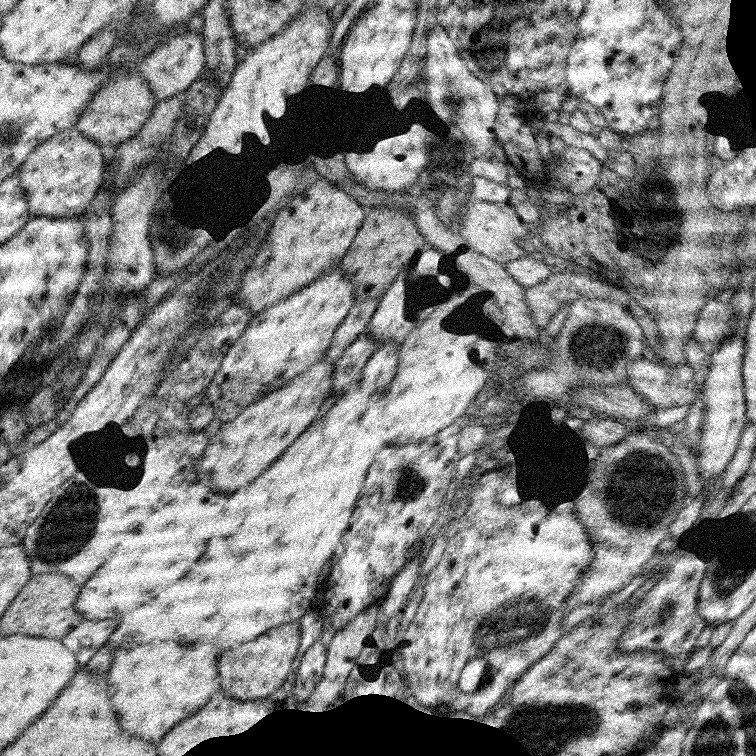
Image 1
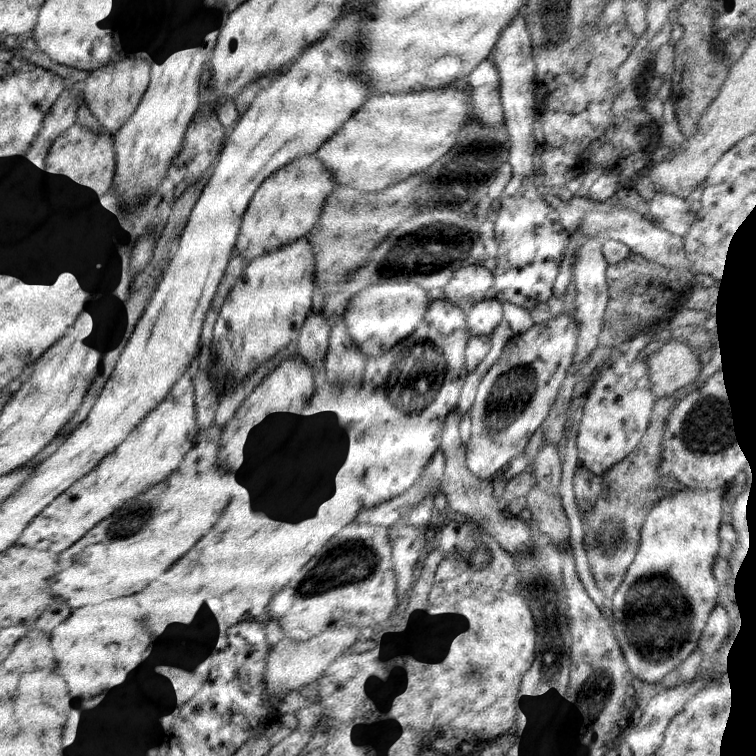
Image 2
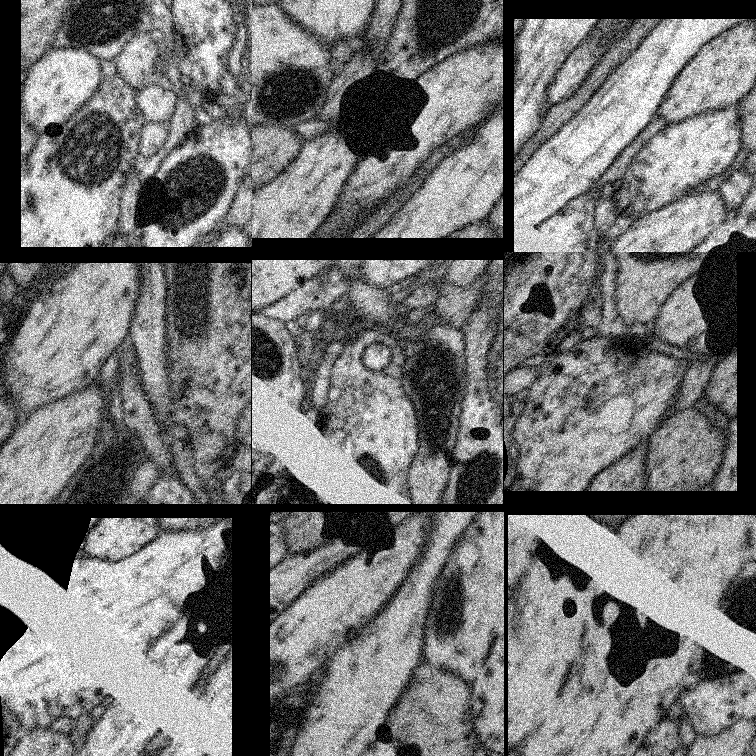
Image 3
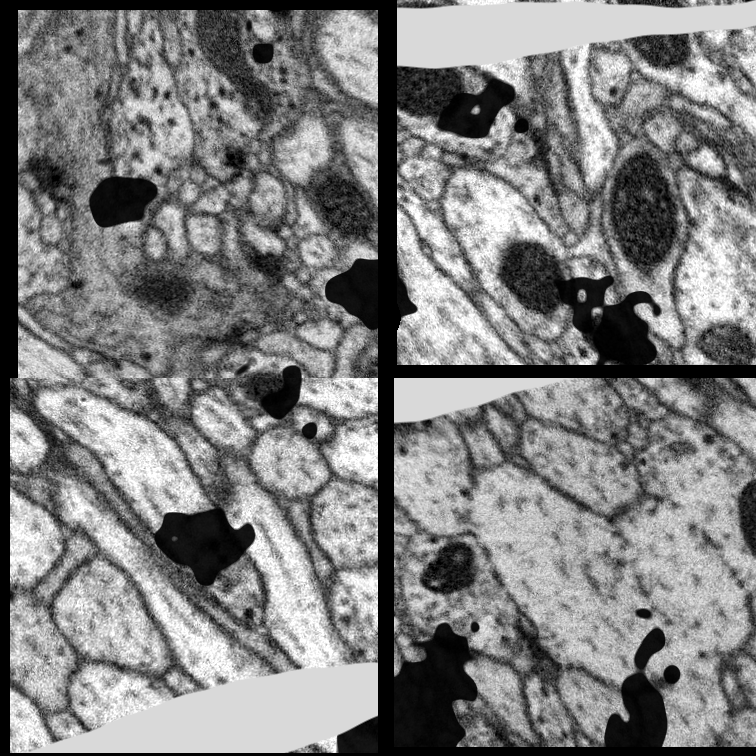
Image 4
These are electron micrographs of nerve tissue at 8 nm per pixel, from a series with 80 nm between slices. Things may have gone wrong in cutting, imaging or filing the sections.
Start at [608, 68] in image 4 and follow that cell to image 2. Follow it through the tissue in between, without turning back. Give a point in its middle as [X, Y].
[547, 467]

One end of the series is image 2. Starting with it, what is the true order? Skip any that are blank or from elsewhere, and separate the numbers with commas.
2, 3, 4, 1

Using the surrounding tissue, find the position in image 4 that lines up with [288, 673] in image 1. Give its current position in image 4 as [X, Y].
[579, 725]

